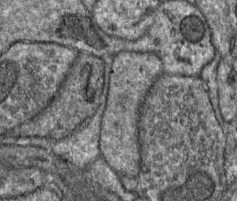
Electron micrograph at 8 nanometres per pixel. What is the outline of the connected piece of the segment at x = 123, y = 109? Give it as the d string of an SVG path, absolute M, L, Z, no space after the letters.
M121 51L113 58L99 149L101 156L119 175L137 177L140 172L139 113L149 89L163 72L161 59L152 52Z

